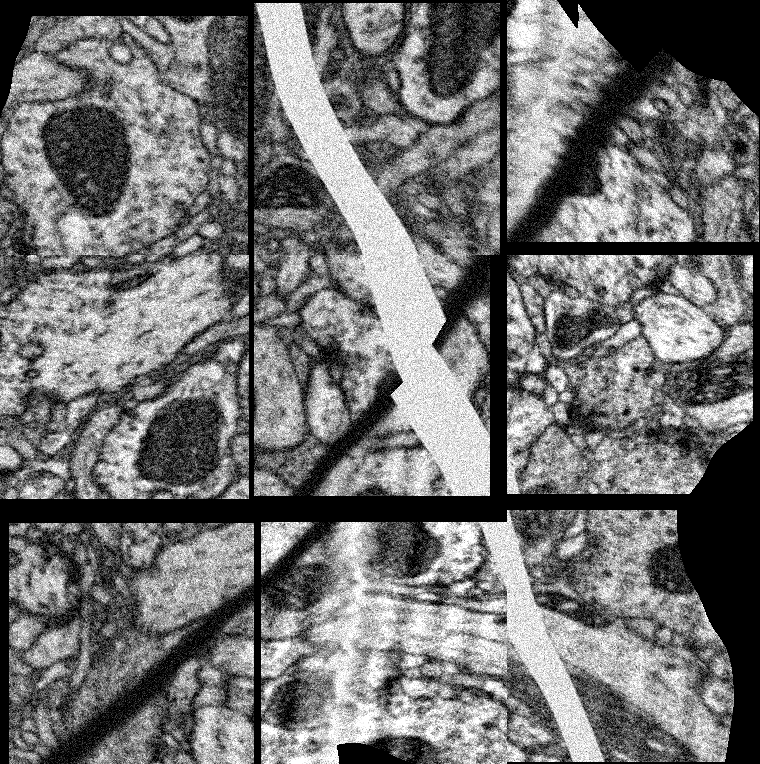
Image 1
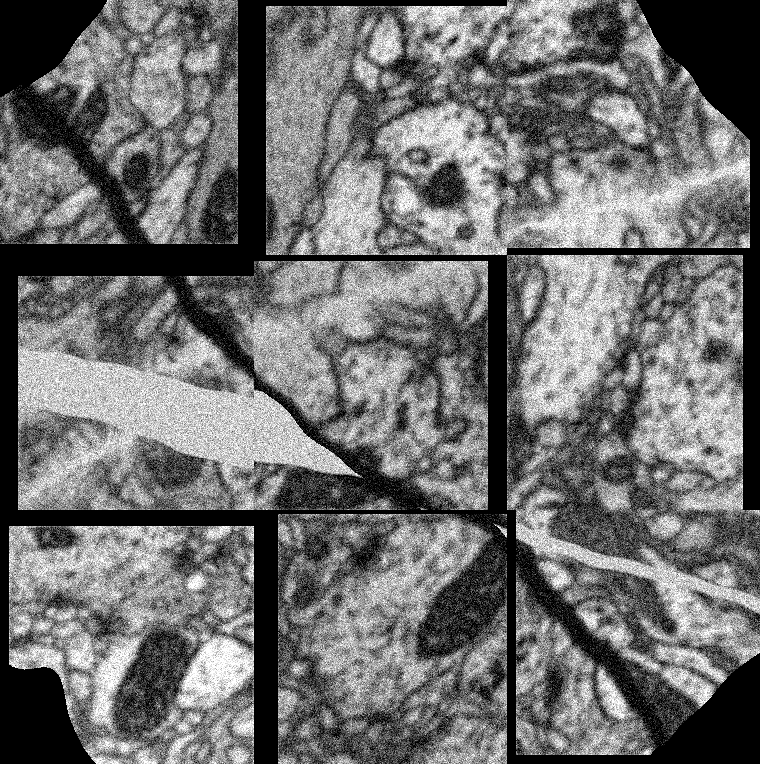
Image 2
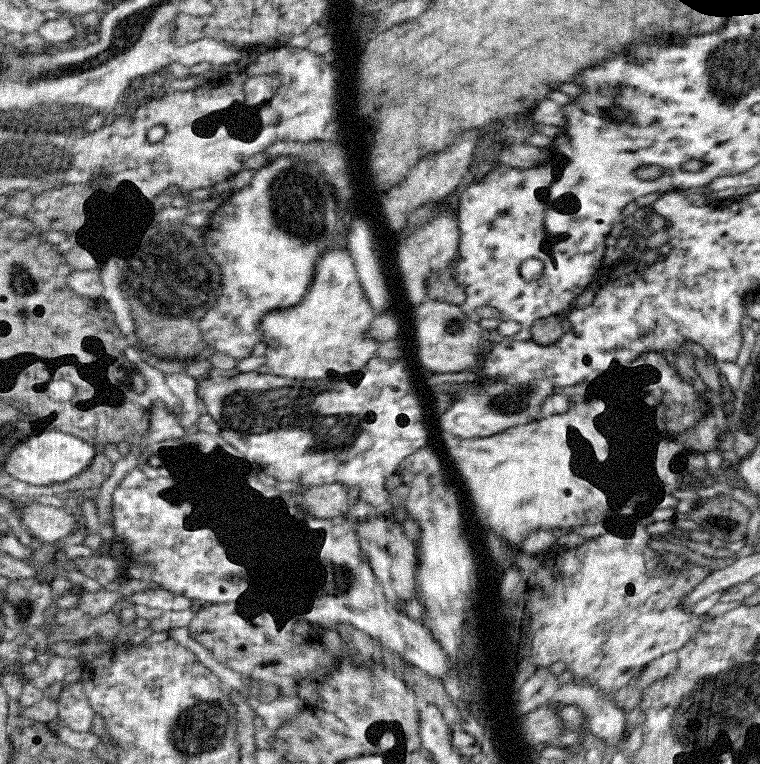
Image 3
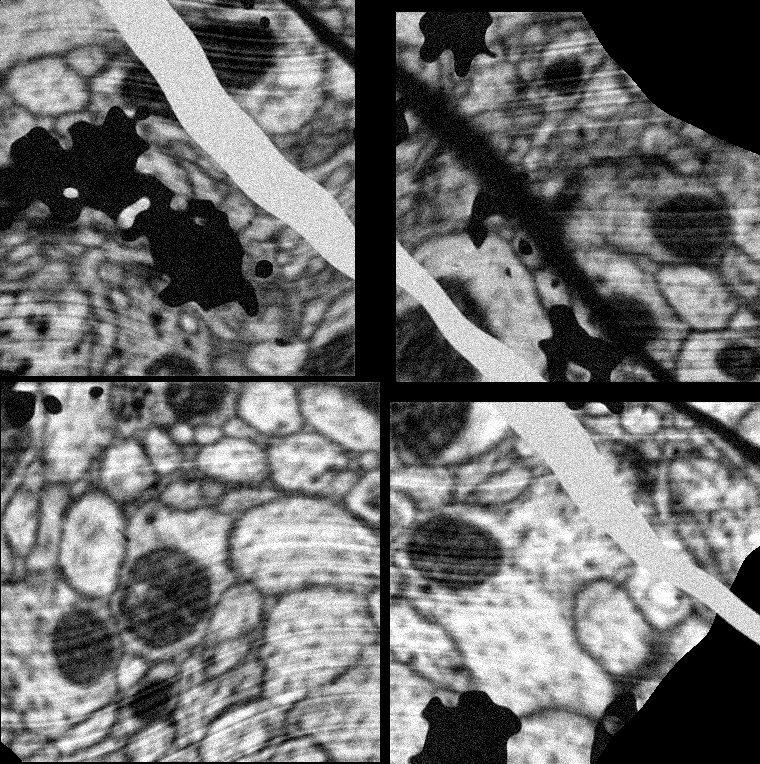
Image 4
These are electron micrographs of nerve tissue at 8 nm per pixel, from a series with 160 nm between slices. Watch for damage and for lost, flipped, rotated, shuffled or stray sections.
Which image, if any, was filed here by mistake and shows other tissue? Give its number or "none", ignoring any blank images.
4

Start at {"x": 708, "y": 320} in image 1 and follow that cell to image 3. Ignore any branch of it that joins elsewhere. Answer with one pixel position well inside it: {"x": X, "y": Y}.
{"x": 47, "y": 457}

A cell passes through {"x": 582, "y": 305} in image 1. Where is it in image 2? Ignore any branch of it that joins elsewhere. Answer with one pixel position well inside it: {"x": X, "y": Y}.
{"x": 313, "y": 568}

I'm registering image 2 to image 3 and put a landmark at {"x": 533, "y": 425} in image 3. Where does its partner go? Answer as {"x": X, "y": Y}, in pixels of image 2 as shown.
{"x": 542, "y": 307}

